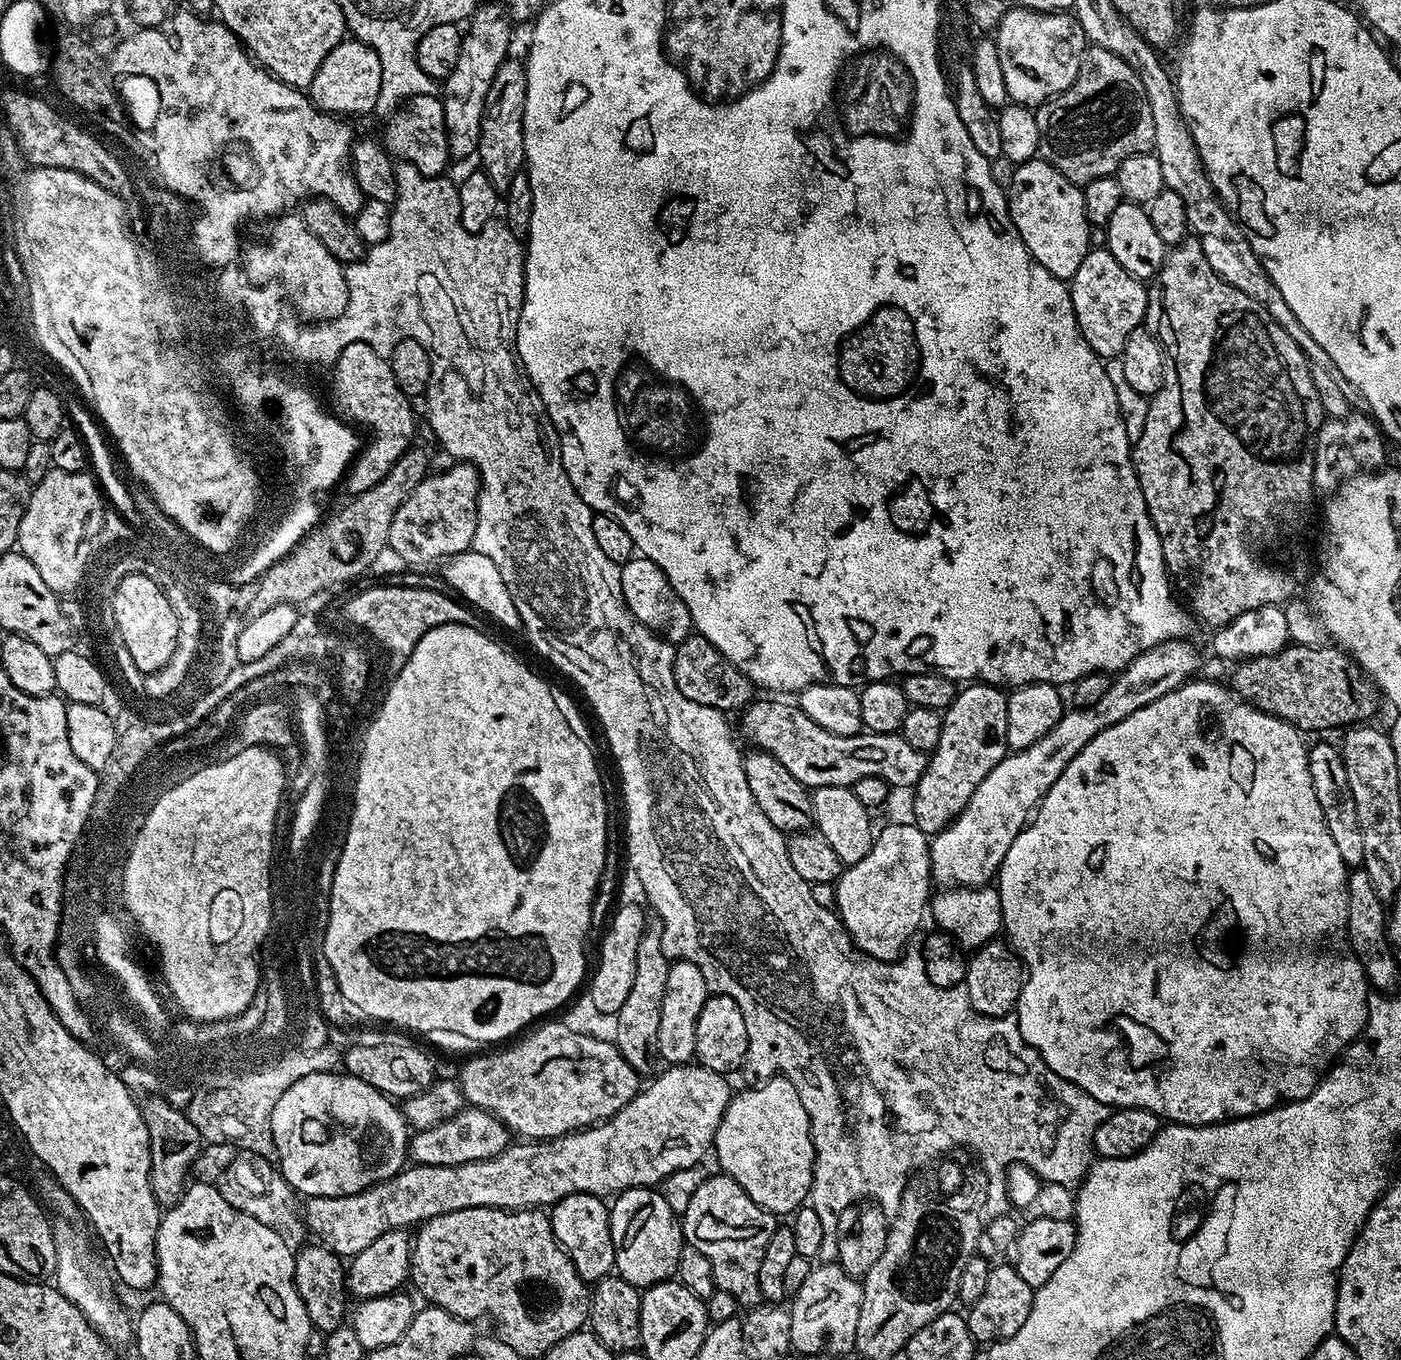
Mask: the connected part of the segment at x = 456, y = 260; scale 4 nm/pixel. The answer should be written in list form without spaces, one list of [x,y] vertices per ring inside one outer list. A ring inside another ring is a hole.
[[[400,162],[396,164],[396,203],[391,205],[392,217],[390,218],[390,234],[385,240],[381,240],[378,244],[373,244],[367,249],[367,252],[360,260],[354,261],[347,265],[344,269],[344,278],[348,287],[348,301],[346,302],[346,310],[342,310],[342,314],[333,320],[321,320],[305,324],[302,328],[282,328],[279,327],[279,333],[275,337],[278,343],[288,352],[293,352],[300,360],[305,360],[308,364],[328,364],[327,366],[335,365],[336,359],[342,354],[342,350],[346,346],[350,346],[354,342],[366,343],[367,340],[372,340],[376,344],[376,328],[384,328],[384,332],[388,332],[388,328],[392,328],[392,332],[388,332],[388,336],[408,336],[412,339],[417,339],[418,342],[426,346],[435,353],[431,357],[432,364],[444,364],[438,368],[432,368],[433,377],[439,374],[446,374],[444,378],[434,378],[441,393],[447,394],[450,390],[463,390],[464,377],[476,378],[476,370],[472,370],[472,366],[476,368],[476,364],[484,366],[484,364],[500,364],[498,360],[504,360],[506,356],[510,360],[516,359],[514,351],[516,347],[516,323],[520,317],[520,307],[524,301],[524,253],[525,245],[522,243],[521,237],[512,231],[512,228],[503,219],[497,218],[489,222],[485,228],[478,234],[473,234],[466,230],[466,226],[462,226],[460,221],[460,190],[455,183],[444,180],[445,178],[437,178],[422,174],[420,168],[415,168],[413,164]],[[446,326],[454,326],[454,332],[446,332]]]

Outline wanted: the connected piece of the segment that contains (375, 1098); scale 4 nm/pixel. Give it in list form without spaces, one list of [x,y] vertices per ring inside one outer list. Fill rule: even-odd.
[[[340,1070],[298,1078],[274,1105],[270,1130],[274,1134],[279,1170],[289,1186],[304,1198],[358,1194],[371,1184],[396,1176],[405,1167],[410,1143],[410,1125],[403,1111],[383,1092],[362,1082],[362,1078]]]

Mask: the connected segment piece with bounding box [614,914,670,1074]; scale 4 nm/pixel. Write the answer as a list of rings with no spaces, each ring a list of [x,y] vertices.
[[[652,914],[644,925],[644,936],[638,942],[638,954],[634,962],[634,982],[630,986],[630,994],[626,994],[626,1002],[614,1014],[616,1020],[616,1048],[634,1066],[634,1070],[647,1074],[658,1064],[658,1018],[662,1018],[662,998],[666,998],[666,978],[670,978],[669,959],[662,954],[662,922],[660,917]]]

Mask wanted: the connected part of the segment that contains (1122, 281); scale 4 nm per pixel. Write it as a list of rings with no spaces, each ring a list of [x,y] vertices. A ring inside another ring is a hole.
[[[1089,247],[1086,258],[1082,258],[1082,266],[1078,266],[1078,270],[1072,275],[1070,303],[1074,306],[1076,326],[1080,330],[1080,337],[1090,346],[1094,354],[1102,358],[1119,357],[1120,351],[1126,346],[1126,338],[1130,338],[1133,330],[1145,323],[1144,315],[1148,312],[1148,292],[1144,288],[1147,288],[1145,281],[1127,272],[1122,262],[1118,262],[1118,258],[1114,258],[1114,254],[1108,252],[1107,247]]]

